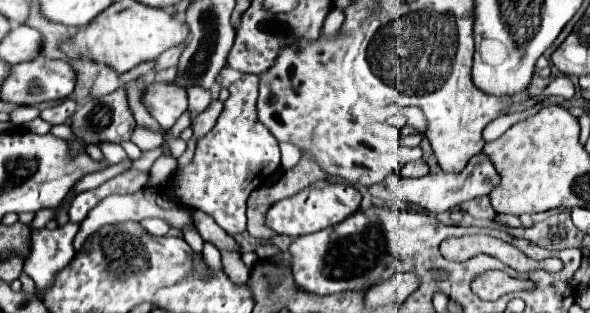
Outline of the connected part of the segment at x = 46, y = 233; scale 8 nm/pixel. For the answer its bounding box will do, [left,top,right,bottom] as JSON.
[23,222,79,296]

